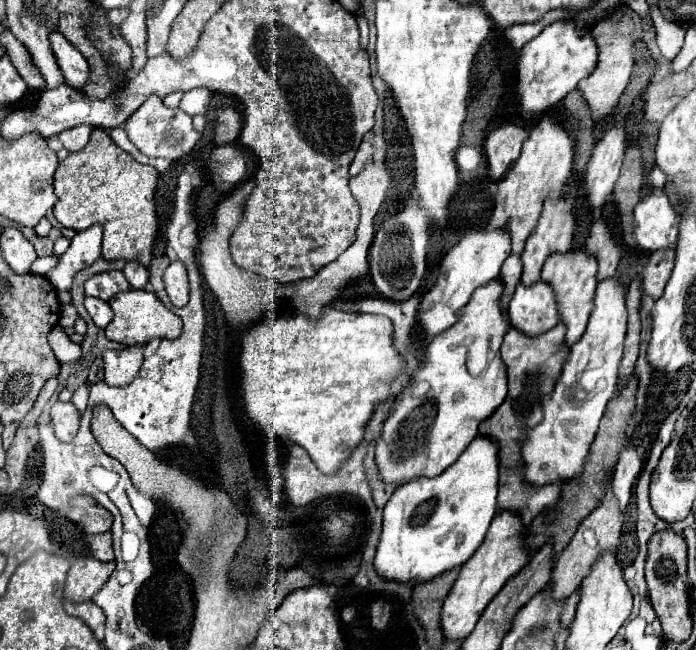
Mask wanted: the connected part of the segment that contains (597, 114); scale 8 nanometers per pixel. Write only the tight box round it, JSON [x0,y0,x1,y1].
[578,8,644,120]

